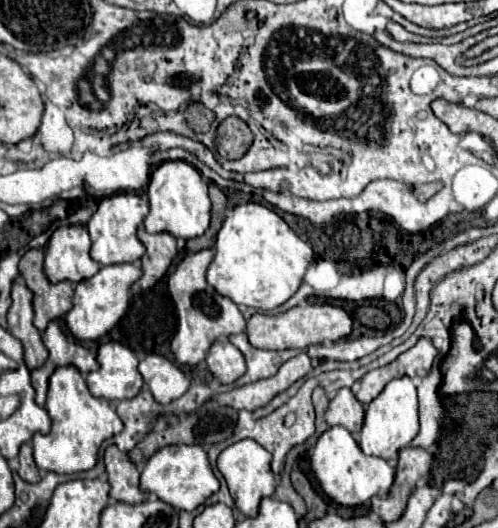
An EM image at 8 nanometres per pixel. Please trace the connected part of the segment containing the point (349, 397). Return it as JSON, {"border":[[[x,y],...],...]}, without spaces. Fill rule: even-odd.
{"border":[[[340,388],[336,398],[330,400],[326,422],[328,426],[344,426],[354,436],[360,434],[364,424],[364,406],[356,400],[350,388]]]}

